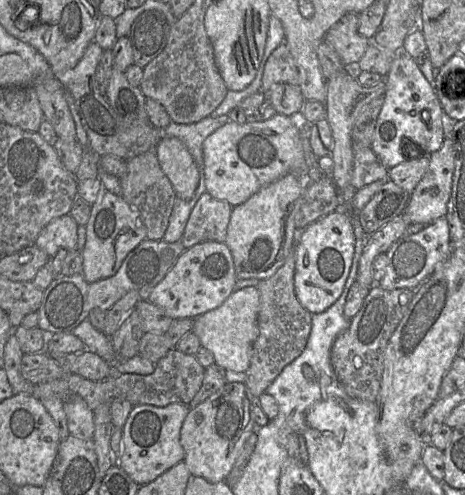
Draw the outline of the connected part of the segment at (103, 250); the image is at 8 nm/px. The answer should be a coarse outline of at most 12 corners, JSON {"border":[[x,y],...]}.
{"border":[[104,190],[85,227],[82,275],[114,275],[147,236],[139,210]]}

